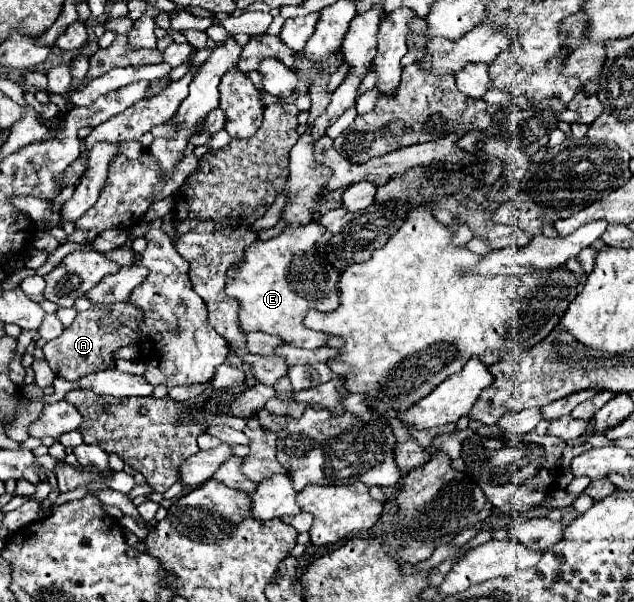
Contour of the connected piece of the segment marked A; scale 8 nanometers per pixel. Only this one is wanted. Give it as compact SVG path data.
M130 299L112 303L112 305L94 305L88 311L82 311L76 315L74 323L64 329L64 333L44 345L44 355L50 365L50 369L64 377L66 381L76 381L86 375L110 369L114 365L114 353L124 347L132 345L138 339L142 311L130 303Z

